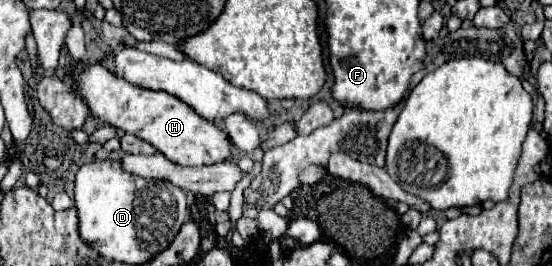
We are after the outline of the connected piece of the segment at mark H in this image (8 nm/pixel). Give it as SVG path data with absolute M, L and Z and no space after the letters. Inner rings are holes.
M75 65L71 69L69 79L75 83L77 93L85 99L95 119L111 123L115 129L141 137L177 165L215 165L231 157L229 135L213 121L207 121L197 115L187 103L165 91L135 87L125 79L115 77L101 65L91 65L85 69Z

